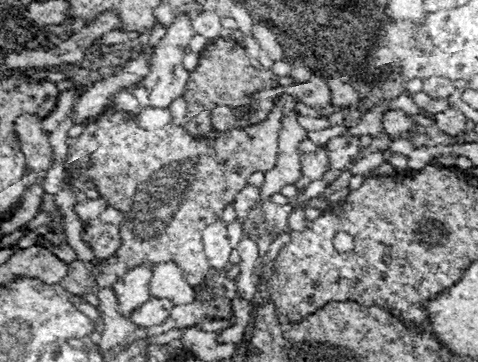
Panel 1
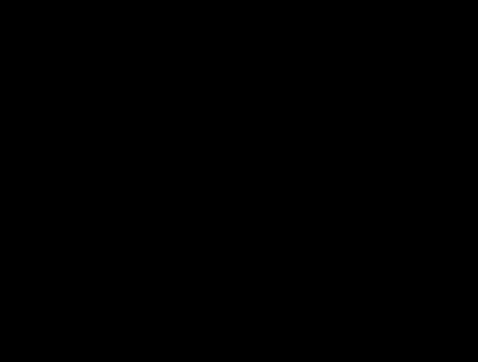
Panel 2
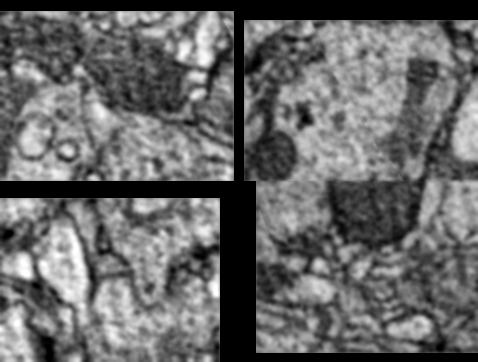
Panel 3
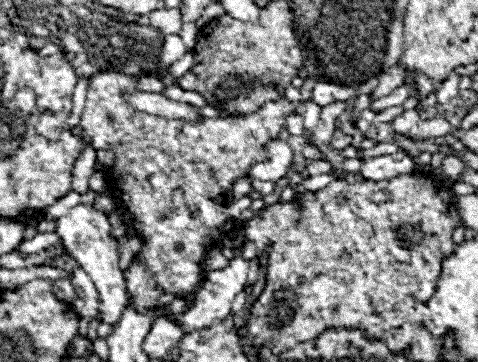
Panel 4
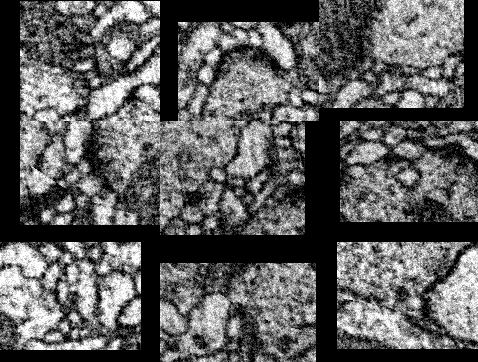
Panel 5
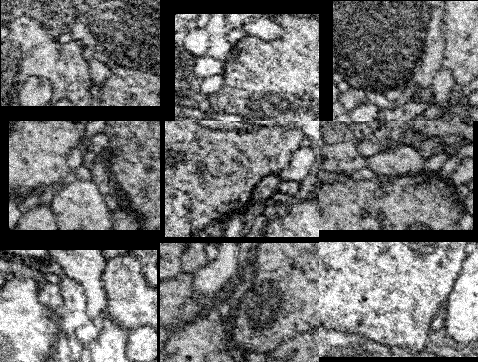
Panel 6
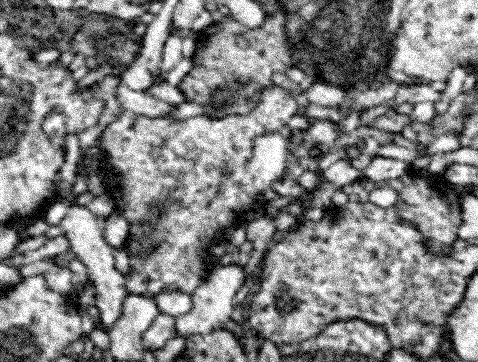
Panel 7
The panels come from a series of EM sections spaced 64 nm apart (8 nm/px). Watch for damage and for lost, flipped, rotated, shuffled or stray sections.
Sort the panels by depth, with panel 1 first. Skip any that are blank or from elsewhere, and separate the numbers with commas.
1, 5, 7, 4, 6, 3

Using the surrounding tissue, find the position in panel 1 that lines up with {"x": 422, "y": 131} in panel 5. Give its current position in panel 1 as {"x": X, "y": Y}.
{"x": 426, "y": 151}

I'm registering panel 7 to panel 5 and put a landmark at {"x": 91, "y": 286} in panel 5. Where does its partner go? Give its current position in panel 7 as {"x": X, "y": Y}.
{"x": 113, "y": 300}

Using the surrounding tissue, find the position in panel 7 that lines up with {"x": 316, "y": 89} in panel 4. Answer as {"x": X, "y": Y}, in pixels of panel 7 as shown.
{"x": 315, "y": 90}

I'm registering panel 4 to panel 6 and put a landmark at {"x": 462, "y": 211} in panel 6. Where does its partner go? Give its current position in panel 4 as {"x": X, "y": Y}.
{"x": 453, "y": 216}

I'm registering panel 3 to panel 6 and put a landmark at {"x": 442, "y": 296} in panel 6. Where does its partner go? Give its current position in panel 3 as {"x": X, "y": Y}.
{"x": 440, "y": 125}

